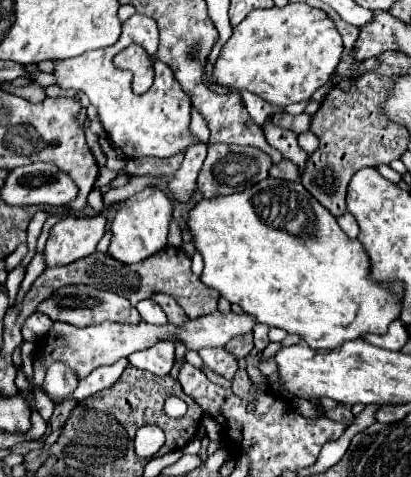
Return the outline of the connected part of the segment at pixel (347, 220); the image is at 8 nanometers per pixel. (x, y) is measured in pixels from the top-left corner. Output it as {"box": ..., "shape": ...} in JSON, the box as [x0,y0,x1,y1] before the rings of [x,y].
{"box":[337,212,359,238],"shape":[[[345,212],[341,218],[337,218],[337,222],[339,222],[341,230],[343,230],[343,232],[345,232],[349,238],[355,238],[355,236],[359,234],[359,226],[357,226],[357,222],[355,222],[353,214]]]}

